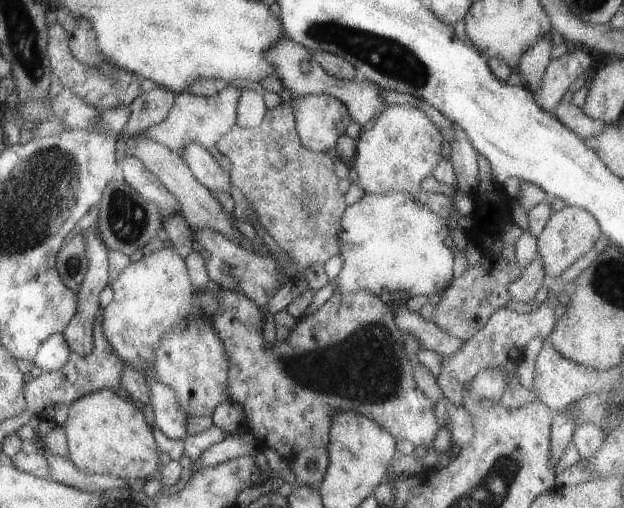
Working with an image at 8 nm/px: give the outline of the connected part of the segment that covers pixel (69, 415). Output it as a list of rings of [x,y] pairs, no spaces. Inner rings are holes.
[[[100,389],[77,398],[68,405],[61,427],[67,443],[68,460],[75,466],[75,469],[83,473],[109,474],[129,481],[135,478],[146,480],[160,465],[157,458],[159,451],[152,434],[152,427],[143,418],[143,413],[131,405],[130,400],[122,392]]]

